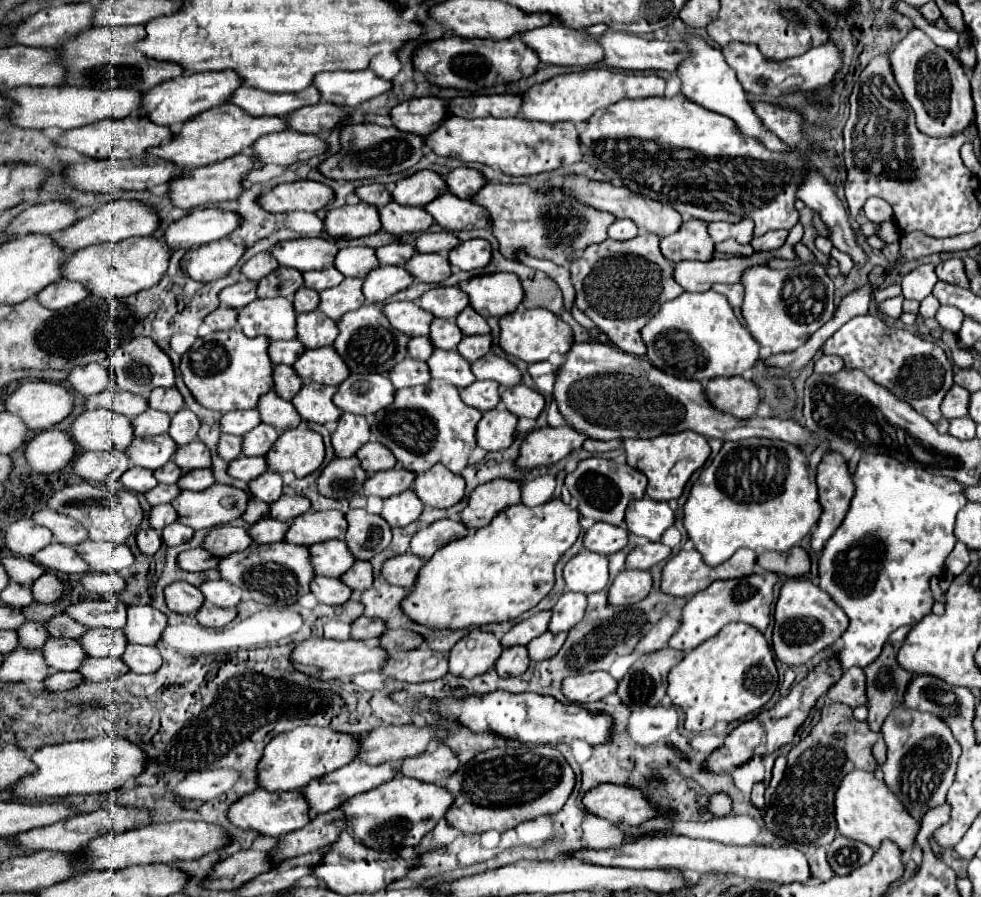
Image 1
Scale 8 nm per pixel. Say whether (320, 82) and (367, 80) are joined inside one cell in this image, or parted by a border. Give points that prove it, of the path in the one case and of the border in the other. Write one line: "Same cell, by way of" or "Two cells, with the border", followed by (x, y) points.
Same cell, by way of (344, 80)

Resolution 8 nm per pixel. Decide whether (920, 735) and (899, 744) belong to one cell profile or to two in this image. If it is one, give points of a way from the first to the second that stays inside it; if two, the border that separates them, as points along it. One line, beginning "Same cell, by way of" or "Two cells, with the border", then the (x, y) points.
Same cell, by way of (908, 746)

